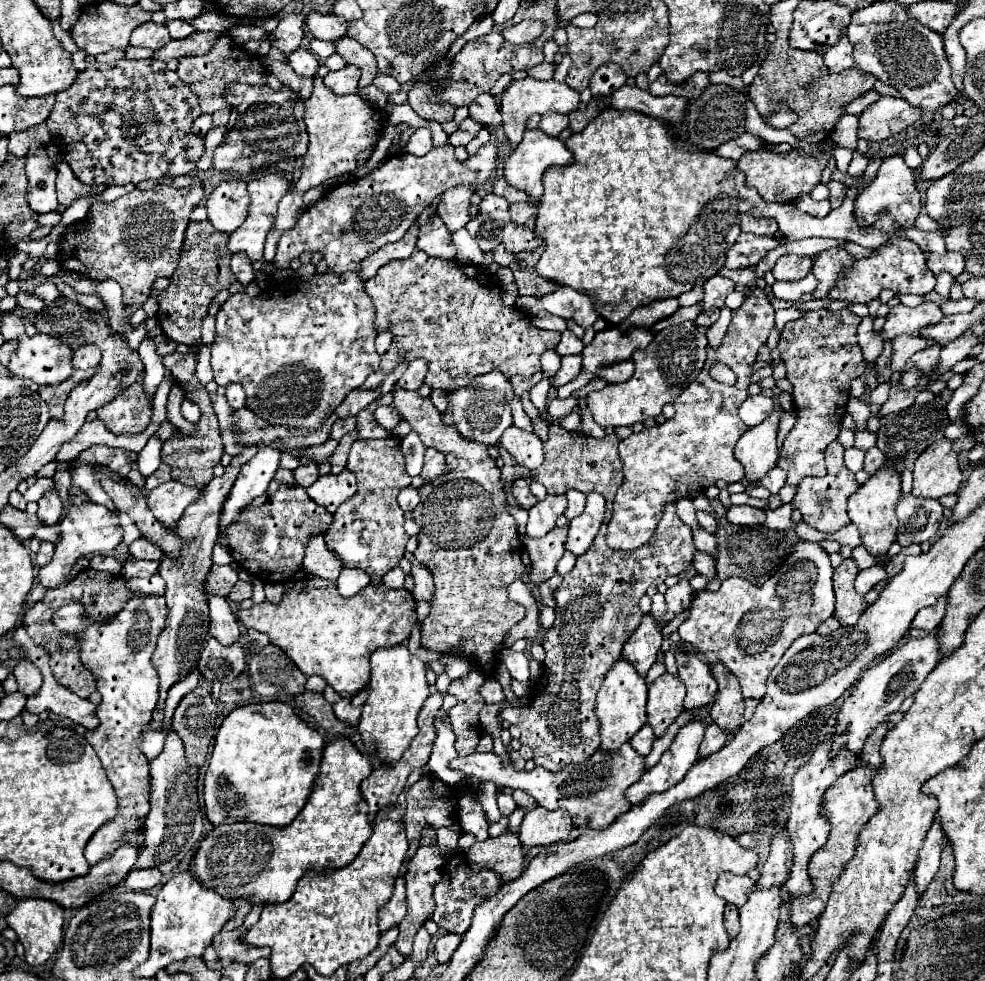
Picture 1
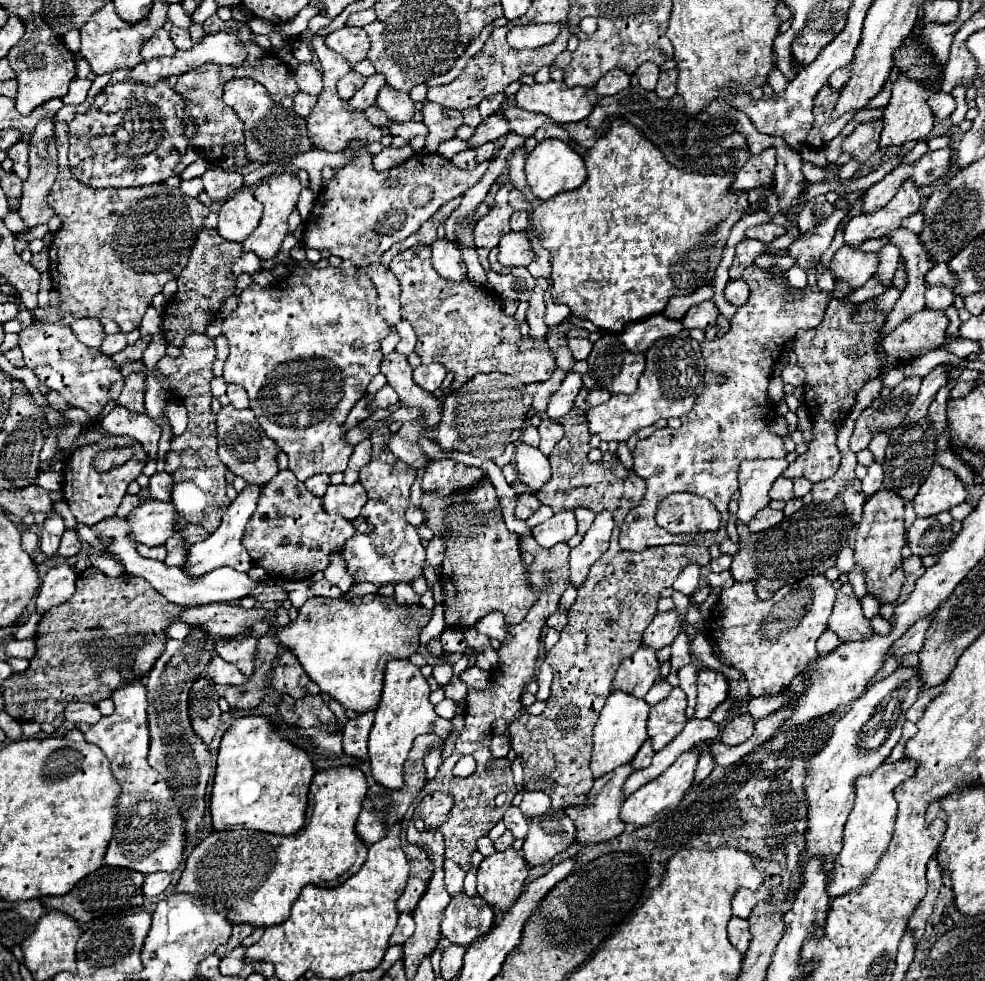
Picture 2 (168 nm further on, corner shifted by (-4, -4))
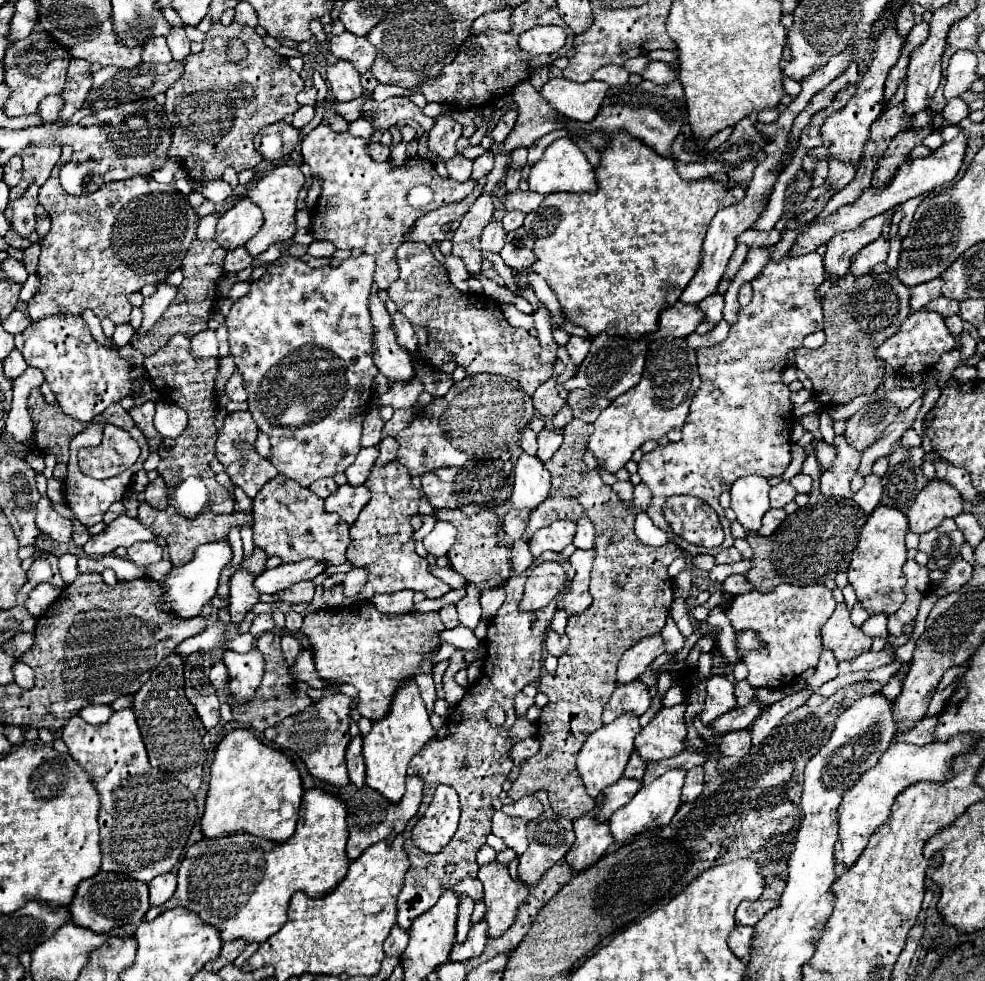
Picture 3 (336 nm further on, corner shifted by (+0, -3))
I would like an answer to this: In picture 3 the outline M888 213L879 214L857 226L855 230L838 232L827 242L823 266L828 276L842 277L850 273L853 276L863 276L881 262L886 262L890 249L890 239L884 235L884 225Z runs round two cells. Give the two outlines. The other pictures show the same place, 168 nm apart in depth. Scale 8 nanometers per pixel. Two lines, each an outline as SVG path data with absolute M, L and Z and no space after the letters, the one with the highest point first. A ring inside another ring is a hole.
M888 213L879 214L857 226L855 230L838 232L827 242L823 266L828 276L842 277L850 273L850 260L861 248L884 236Z
M887 236L879 237L870 242L859 253L850 260L850 274L853 276L863 276L881 262L886 262L890 249L890 239Z

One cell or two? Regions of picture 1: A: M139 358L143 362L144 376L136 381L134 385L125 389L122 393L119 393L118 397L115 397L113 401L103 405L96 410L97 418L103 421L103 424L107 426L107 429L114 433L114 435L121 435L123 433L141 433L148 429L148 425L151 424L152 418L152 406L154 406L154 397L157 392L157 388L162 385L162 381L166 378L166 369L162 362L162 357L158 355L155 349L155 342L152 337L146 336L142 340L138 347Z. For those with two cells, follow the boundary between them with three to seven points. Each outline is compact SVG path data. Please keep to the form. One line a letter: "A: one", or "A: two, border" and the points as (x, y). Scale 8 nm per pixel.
A: two, border (142, 378), (142, 388), (151, 406)

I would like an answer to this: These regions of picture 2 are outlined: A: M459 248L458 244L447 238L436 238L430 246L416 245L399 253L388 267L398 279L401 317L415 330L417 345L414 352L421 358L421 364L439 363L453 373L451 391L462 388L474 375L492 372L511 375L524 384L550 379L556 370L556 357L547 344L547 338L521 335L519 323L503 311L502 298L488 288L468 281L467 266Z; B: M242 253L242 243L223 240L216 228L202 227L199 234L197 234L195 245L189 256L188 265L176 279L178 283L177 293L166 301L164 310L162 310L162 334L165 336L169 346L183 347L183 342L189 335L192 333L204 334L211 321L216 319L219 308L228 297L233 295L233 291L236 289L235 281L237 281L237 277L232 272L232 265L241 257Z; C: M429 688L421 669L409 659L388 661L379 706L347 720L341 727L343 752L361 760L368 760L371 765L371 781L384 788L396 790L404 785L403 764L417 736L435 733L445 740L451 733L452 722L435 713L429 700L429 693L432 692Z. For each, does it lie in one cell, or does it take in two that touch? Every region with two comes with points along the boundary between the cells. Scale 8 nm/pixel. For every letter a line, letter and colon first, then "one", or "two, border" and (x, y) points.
A: two, border (430, 246), (431, 264), (440, 276), (451, 280), (463, 280), (466, 278)
B: one
C: two, border (374, 710), (373, 721), (367, 738), (368, 759)

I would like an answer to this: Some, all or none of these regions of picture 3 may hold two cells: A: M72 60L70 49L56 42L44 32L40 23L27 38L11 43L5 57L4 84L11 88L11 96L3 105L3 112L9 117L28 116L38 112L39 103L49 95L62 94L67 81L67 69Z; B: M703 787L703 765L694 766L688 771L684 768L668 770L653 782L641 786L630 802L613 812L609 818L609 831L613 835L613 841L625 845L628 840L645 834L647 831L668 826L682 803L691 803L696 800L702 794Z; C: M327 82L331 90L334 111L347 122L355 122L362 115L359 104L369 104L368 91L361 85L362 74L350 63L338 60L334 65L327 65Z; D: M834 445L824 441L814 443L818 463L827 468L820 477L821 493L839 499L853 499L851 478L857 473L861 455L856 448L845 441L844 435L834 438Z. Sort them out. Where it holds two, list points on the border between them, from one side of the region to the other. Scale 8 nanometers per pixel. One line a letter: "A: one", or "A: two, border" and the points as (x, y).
A: one
B: two, border (686, 771), (680, 789), (681, 803)
C: two, border (364, 91), (352, 100), (335, 102)
D: two, border (834, 445), (835, 457), (828, 469)

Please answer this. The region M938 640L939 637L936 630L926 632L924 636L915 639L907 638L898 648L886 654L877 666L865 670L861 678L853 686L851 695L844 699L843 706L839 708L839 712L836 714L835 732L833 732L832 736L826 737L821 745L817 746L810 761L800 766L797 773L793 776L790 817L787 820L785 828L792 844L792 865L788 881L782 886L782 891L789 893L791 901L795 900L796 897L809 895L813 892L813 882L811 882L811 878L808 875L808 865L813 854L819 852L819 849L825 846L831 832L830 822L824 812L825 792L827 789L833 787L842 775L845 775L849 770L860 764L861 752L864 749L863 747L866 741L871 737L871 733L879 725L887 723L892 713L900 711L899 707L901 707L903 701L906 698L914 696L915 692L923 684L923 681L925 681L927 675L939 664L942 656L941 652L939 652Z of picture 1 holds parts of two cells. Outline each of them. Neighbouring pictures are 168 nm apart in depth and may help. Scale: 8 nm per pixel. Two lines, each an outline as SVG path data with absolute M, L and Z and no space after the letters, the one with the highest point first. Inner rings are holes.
M936 630L926 632L922 637L907 638L894 651L886 654L877 666L865 670L858 679L851 695L844 699L843 706L836 714L835 732L832 734L830 758L846 751L849 755L861 758L861 752L871 733L889 721L889 716L896 713L906 698L913 697L925 681L925 678L939 664L942 658Z
M832 736L826 737L825 741L815 749L810 761L800 766L792 779L790 817L785 828L792 844L792 865L788 881L782 886L782 891L789 893L791 901L813 892L808 865L813 854L825 846L831 832L830 822L824 812L825 792L833 787L842 775L860 764L856 756L849 755L846 751L839 752L838 756L830 758L831 743Z

